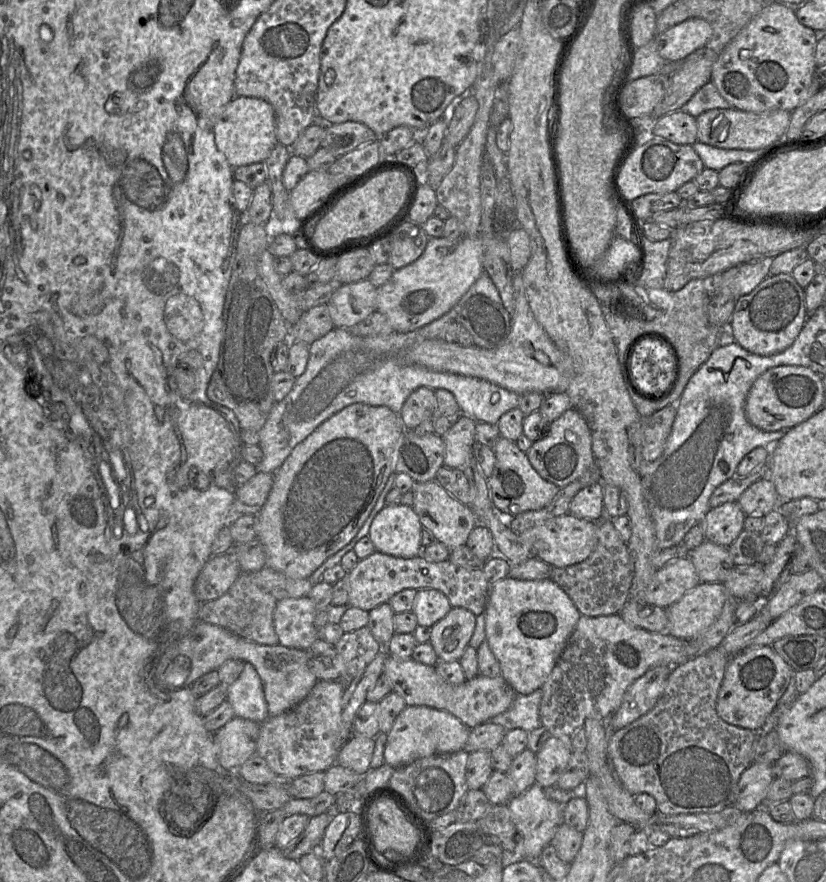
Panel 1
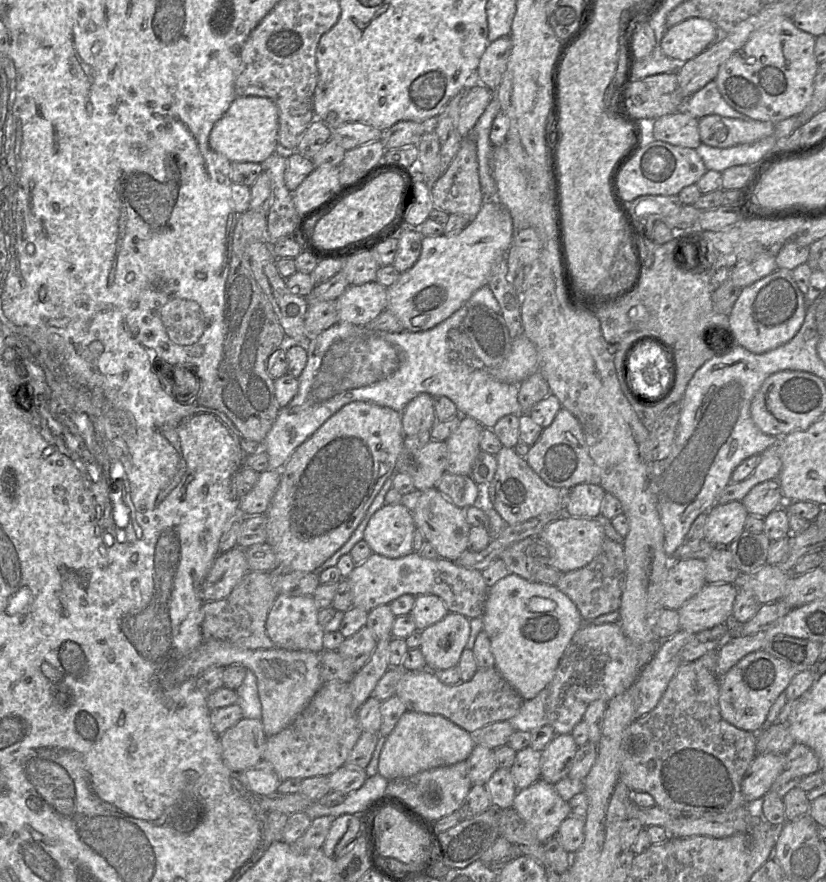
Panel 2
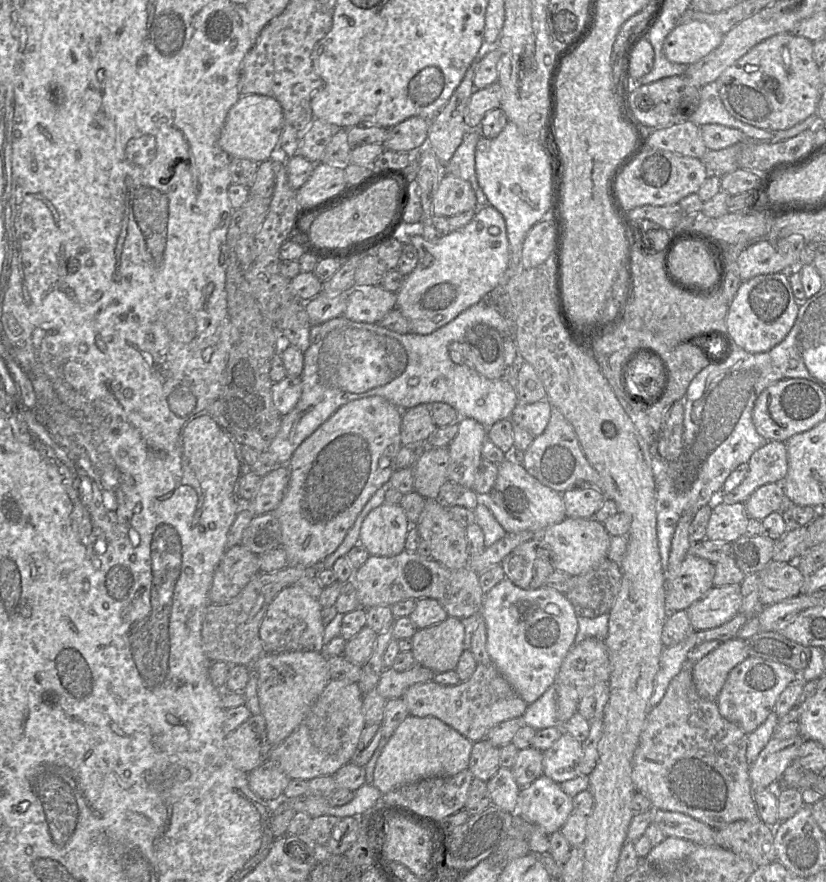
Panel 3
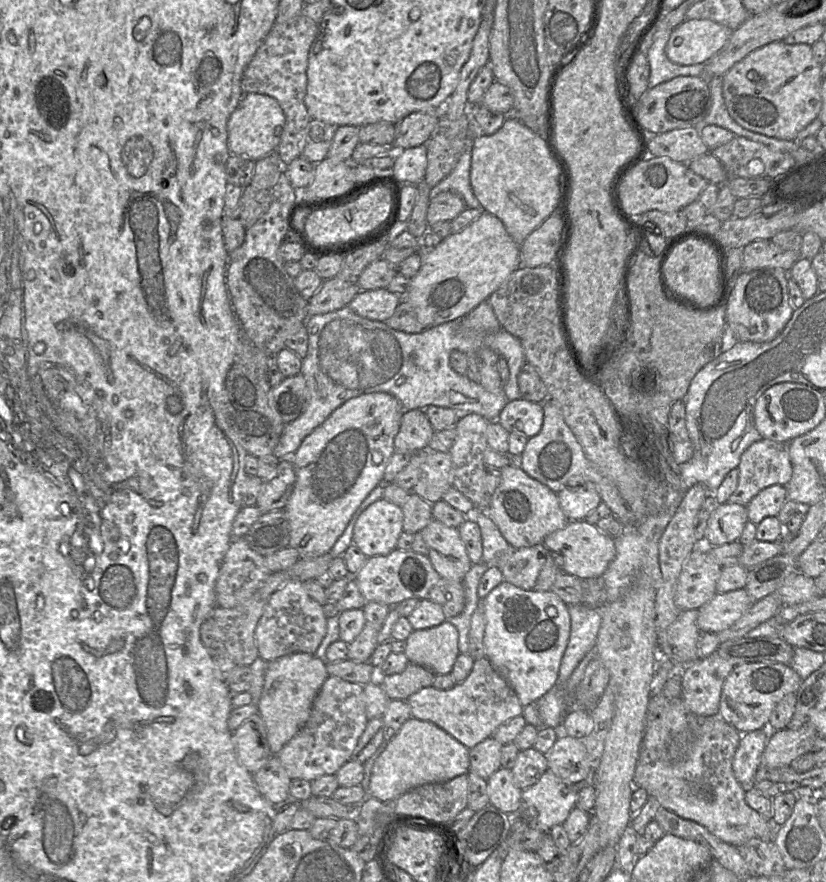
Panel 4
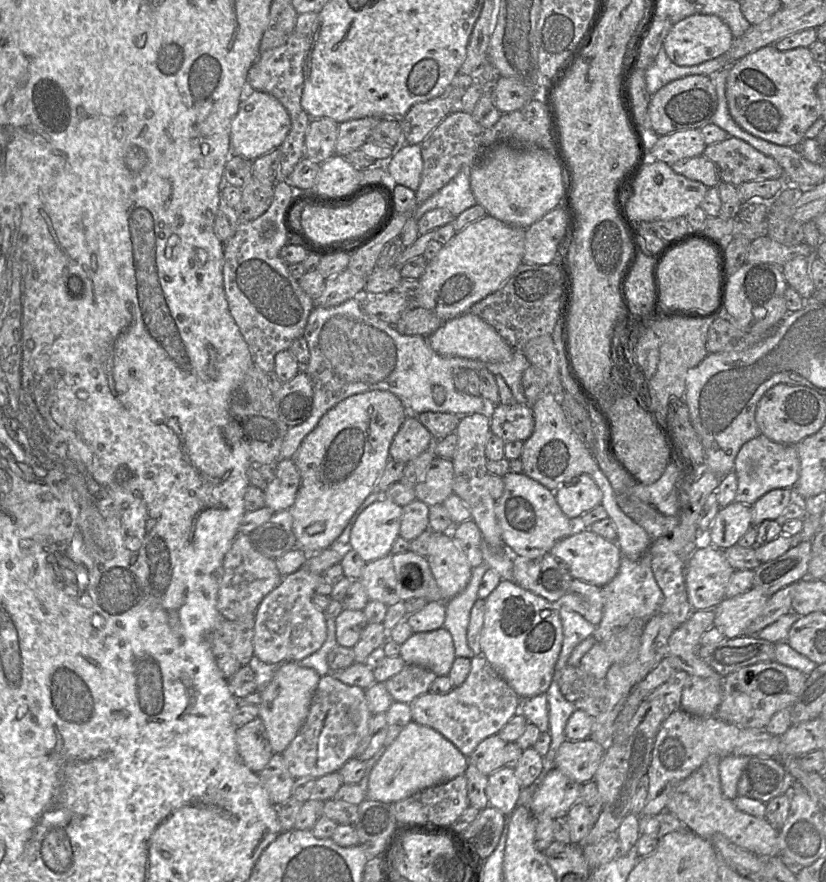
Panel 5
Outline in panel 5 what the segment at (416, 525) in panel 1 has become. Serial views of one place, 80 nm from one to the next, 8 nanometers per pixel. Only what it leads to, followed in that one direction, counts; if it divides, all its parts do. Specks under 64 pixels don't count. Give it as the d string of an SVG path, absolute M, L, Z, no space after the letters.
M383 497L373 502L355 521L350 533L349 548L356 551L366 563L389 555L399 536L402 510L403 507Z

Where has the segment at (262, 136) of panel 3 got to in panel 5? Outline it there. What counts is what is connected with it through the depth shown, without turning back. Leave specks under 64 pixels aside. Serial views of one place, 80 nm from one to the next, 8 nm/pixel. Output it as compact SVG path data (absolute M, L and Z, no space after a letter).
M248 90L239 110L231 122L231 155L239 155L254 161L258 157L280 147L291 128L291 119L282 103L266 92Z

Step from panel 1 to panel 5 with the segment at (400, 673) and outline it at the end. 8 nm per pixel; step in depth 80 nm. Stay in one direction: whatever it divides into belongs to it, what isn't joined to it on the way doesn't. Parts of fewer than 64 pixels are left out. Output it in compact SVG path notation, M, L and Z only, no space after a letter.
M481 655L471 660L470 672L460 686L443 695L427 692L409 705L412 721L436 730L469 757L482 740L499 733L519 712L520 698Z

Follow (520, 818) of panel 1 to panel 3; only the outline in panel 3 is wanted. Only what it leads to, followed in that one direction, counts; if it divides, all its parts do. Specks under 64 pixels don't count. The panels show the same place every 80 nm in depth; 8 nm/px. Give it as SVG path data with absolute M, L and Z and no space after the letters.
M542 774L529 786L519 791L517 811L529 822L538 826L547 835L560 830L570 814L574 812L573 797L563 791L560 784Z

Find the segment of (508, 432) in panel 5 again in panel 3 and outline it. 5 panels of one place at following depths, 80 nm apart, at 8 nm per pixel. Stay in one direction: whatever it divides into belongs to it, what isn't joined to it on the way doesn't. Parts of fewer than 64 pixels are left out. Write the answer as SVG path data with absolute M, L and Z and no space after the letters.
M547 399L532 404L518 403L510 419L514 426L523 427L534 437L537 437L546 429L550 420L552 408L552 405Z

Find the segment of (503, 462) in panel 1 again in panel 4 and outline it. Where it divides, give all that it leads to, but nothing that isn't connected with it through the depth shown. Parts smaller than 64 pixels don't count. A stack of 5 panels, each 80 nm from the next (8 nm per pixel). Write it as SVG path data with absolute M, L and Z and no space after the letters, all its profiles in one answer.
M511 465L501 469L501 482L490 497L487 514L513 549L543 543L549 534L569 523L560 507L558 494L530 477L522 468Z

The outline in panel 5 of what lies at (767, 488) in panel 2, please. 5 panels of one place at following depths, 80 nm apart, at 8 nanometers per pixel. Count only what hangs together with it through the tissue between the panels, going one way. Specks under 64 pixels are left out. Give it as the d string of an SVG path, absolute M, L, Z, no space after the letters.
M772 489L762 495L751 506L751 526L758 526L764 520L776 520L795 499L792 489Z

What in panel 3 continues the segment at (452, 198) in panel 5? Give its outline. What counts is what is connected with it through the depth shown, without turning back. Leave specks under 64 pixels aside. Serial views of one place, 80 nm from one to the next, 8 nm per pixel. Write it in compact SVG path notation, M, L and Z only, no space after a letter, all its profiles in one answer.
M479 127L469 129L451 160L445 165L446 174L452 174L470 182L476 195L477 207L490 205L487 197L479 186L475 170L475 150L481 137L482 135L479 131Z

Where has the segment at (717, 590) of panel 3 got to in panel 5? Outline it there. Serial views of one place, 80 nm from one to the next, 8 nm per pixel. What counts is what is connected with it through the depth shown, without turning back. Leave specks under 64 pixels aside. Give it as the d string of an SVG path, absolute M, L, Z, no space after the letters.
M755 587L732 598L725 597L714 608L713 626L728 638L745 635L746 629L761 613L768 598Z

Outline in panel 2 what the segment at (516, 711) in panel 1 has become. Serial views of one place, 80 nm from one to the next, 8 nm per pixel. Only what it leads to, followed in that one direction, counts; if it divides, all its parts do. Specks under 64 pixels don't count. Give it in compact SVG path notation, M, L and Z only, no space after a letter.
M546 687L533 699L523 700L517 714L507 720L514 730L532 732L539 727L547 725L545 705L548 695L548 687Z

